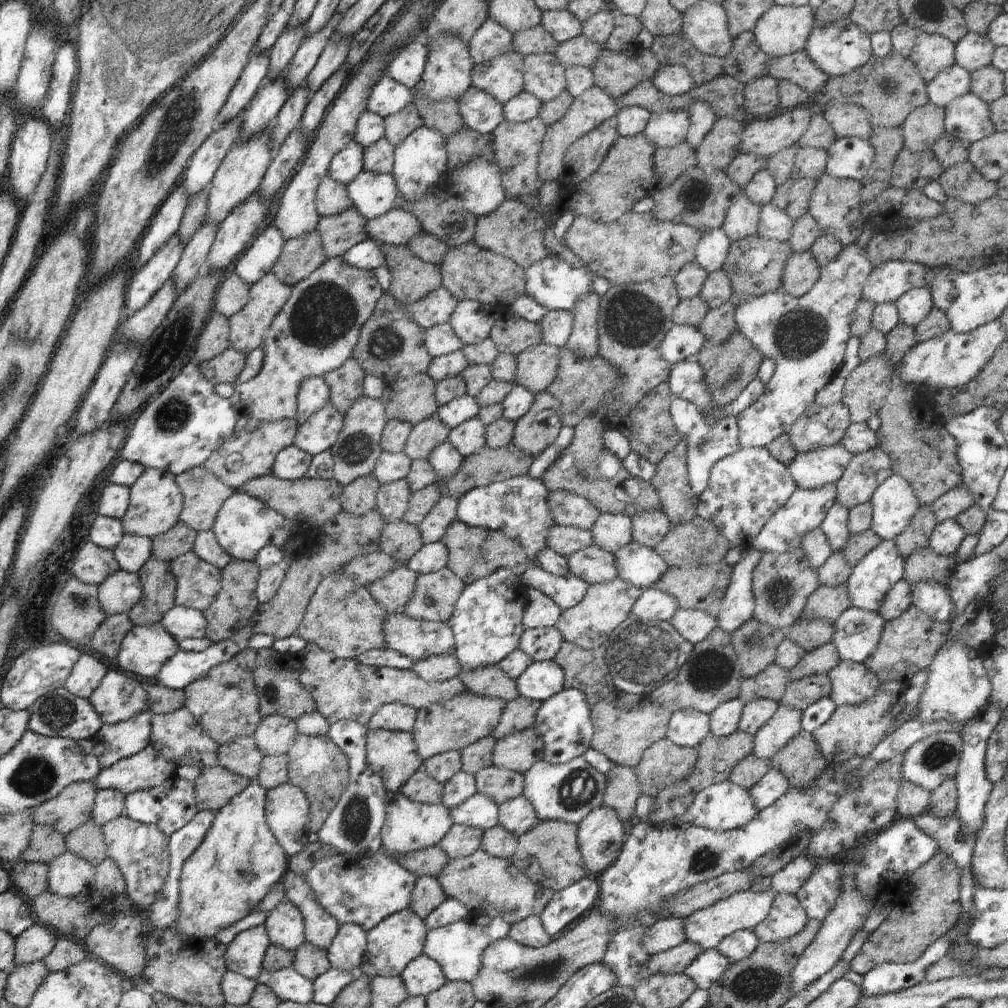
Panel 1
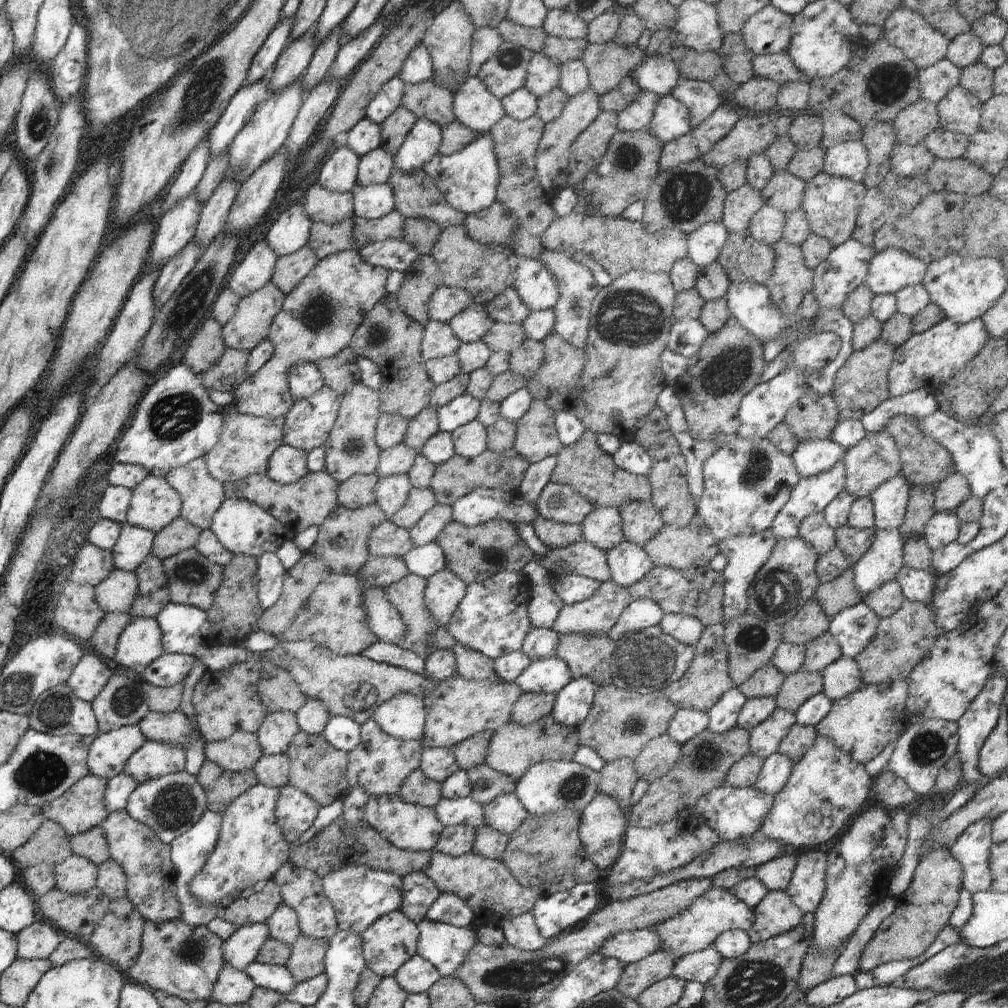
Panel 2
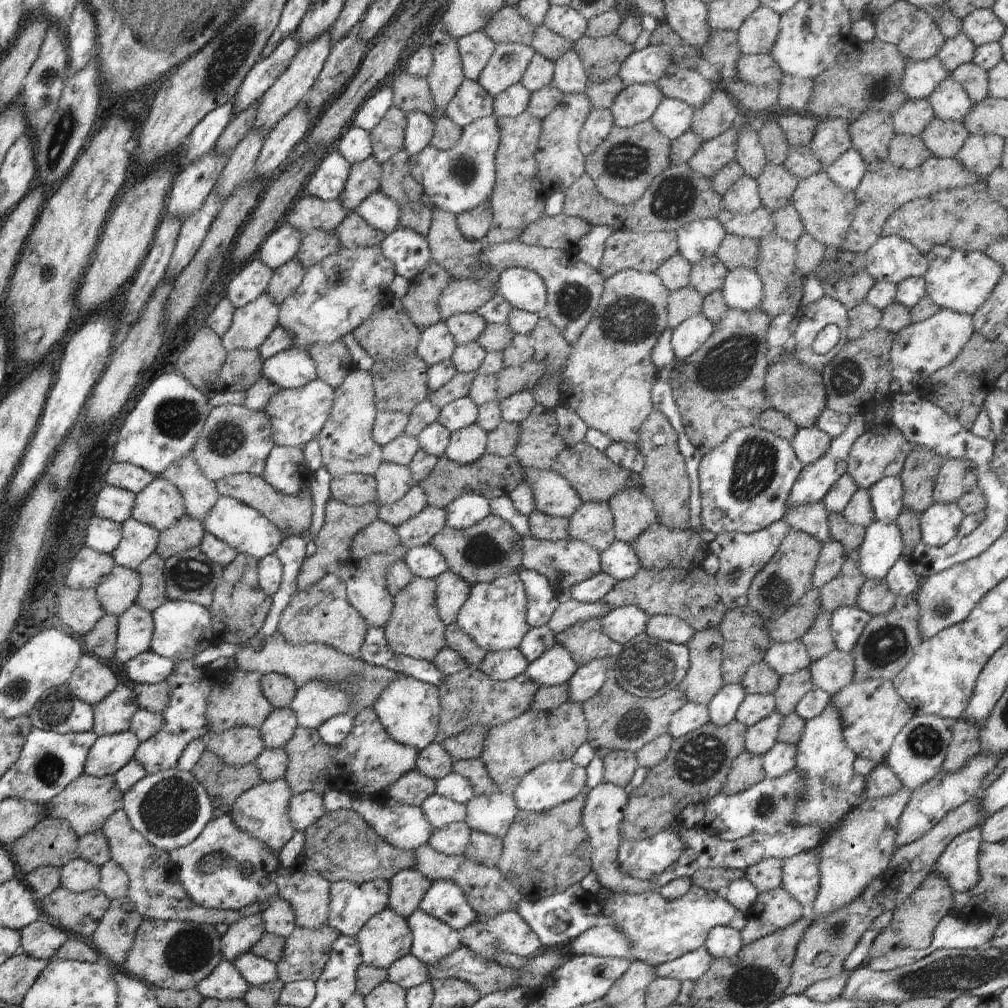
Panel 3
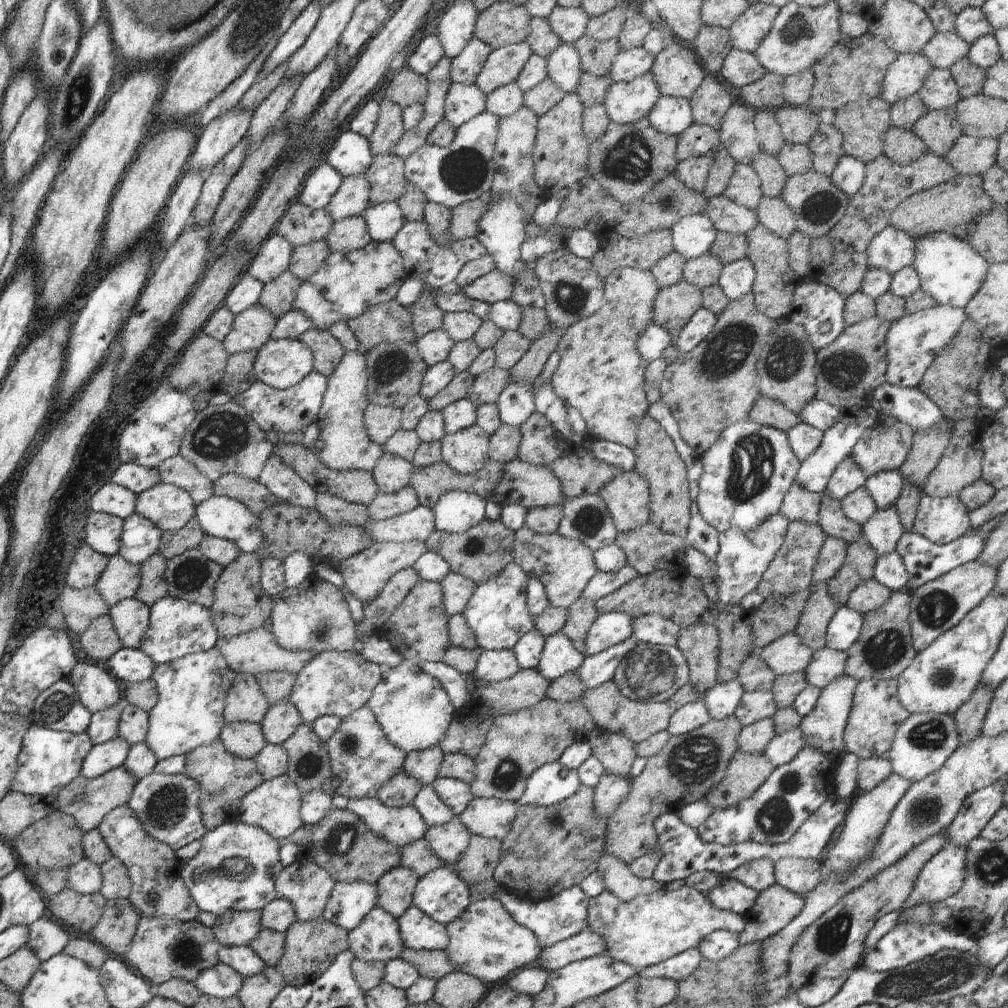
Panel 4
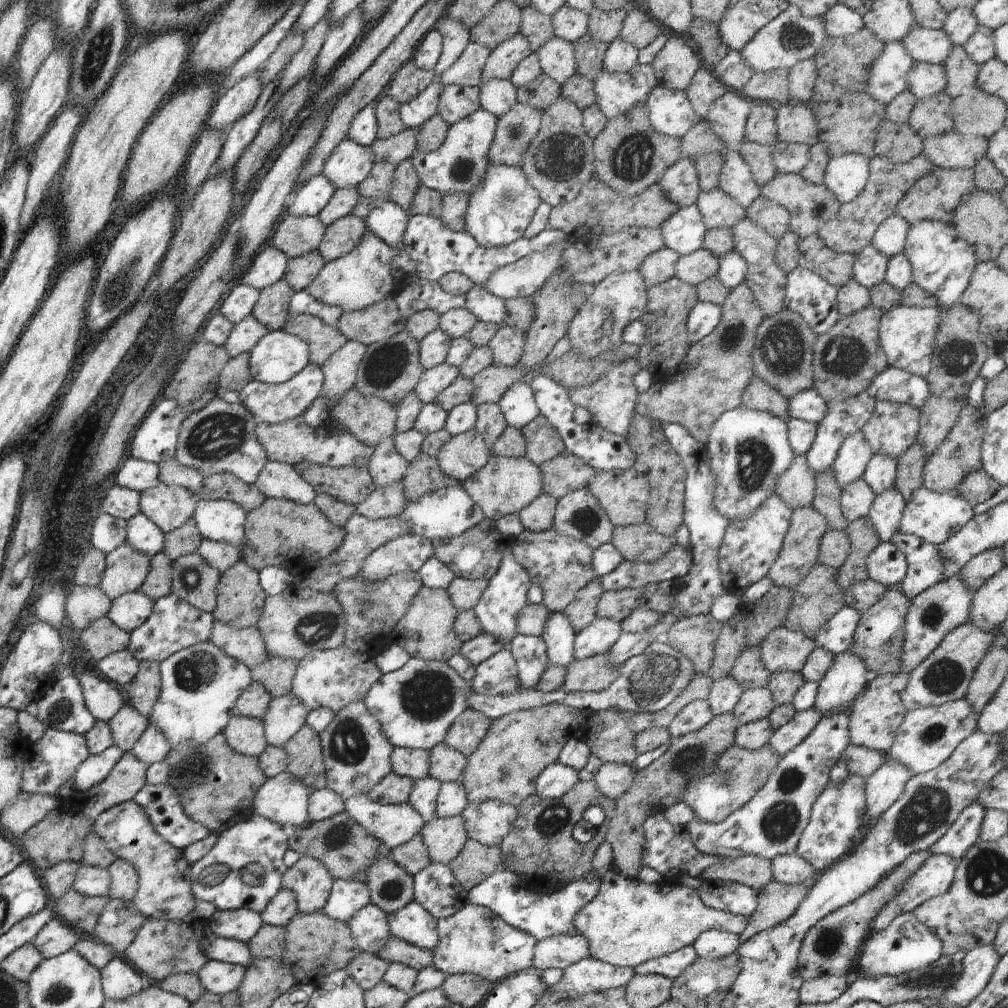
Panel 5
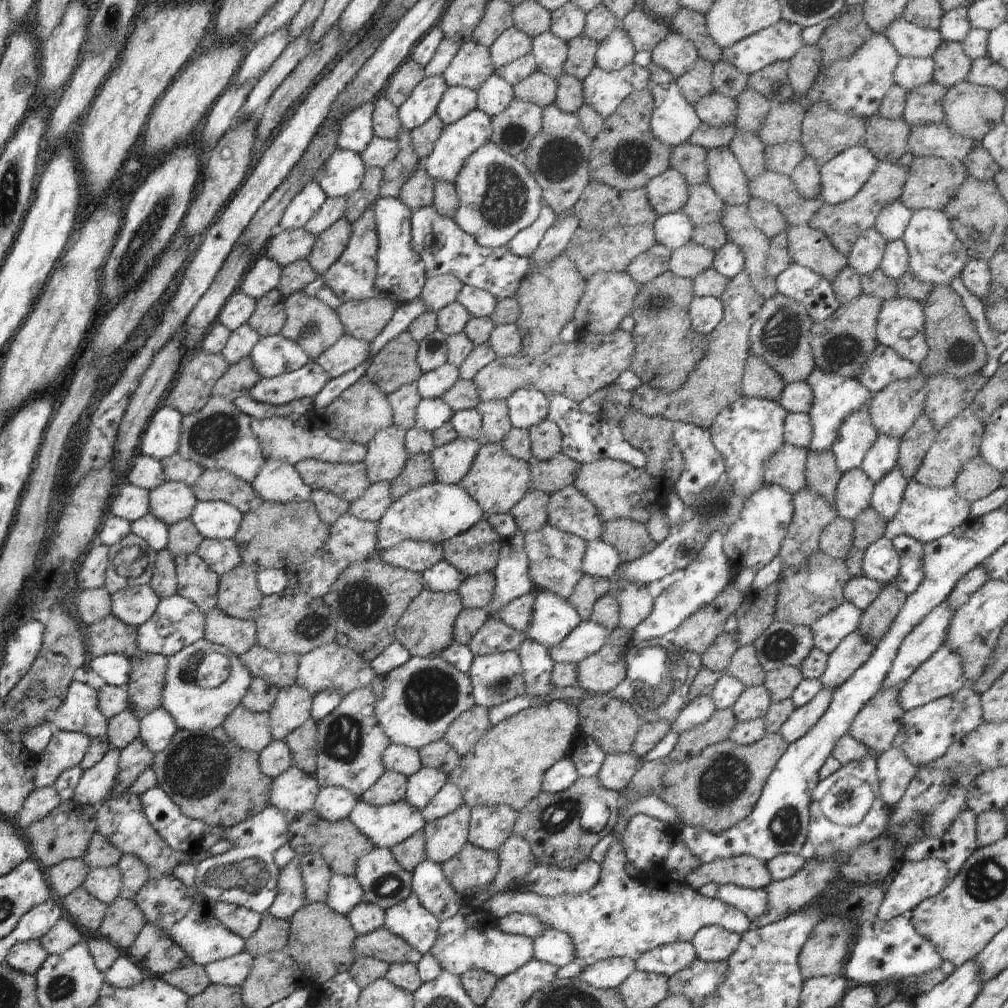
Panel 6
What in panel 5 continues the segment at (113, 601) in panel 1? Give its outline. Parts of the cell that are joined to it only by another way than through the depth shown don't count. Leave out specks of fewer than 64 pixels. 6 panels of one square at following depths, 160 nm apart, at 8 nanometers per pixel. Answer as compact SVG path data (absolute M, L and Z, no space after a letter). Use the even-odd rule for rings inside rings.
M124 542L106 555L105 563L99 587L112 600L139 590L148 574L151 557Z

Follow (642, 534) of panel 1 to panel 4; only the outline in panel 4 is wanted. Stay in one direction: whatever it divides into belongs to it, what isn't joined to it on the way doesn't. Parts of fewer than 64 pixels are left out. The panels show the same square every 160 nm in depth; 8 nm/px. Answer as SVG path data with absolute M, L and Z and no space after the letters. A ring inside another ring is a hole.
M620 471L598 492L619 533L642 528L651 518L649 482L634 471Z

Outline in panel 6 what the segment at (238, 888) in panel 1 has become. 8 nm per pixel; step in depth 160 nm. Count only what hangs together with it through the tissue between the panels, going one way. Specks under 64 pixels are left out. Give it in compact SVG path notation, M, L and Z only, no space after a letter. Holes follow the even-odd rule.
M293 764L273 779L269 805L278 807L284 814L288 811L295 815L305 813L313 809L319 791L315 778Z

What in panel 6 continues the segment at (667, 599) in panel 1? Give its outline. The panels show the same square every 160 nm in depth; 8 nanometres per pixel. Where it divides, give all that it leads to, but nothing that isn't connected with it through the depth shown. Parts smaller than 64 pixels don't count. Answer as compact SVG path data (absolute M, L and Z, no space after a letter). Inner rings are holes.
M582 621L572 630L558 648L547 648L554 663L579 664L606 644L610 629L593 621Z

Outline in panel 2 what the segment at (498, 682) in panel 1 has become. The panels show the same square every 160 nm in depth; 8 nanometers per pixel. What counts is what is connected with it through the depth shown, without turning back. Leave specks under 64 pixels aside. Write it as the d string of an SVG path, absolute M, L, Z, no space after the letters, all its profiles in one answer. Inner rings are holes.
M457 642L452 648L457 662L457 674L461 677L477 681L499 681L494 672L493 659L484 656L481 652L465 647Z

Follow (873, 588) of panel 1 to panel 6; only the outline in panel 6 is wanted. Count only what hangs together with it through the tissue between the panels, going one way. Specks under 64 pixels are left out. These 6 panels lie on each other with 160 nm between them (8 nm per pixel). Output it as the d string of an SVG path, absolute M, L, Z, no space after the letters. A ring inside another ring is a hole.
M896 465L882 480L874 484L870 507L882 516L884 522L896 516L909 482Z

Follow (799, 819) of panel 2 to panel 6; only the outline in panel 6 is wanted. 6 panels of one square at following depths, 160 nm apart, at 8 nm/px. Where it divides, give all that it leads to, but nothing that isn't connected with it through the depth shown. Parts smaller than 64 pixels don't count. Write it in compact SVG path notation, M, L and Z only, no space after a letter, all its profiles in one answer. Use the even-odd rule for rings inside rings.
M858 631L846 636L829 655L826 671L820 678L822 688L834 692L844 685L870 659L874 648Z

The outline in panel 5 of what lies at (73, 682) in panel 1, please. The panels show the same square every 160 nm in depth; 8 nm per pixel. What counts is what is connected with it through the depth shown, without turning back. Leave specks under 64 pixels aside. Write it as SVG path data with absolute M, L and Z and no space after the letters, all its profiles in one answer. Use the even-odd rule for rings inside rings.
M88 671L78 673L75 677L82 687L86 706L97 721L109 721L125 704L111 680Z

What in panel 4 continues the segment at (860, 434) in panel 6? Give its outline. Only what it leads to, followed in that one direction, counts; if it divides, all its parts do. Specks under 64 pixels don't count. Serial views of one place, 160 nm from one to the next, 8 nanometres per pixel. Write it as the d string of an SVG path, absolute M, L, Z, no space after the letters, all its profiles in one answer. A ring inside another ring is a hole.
M848 455L838 466L830 477L826 492L836 500L845 499L848 494L857 488L864 487L867 476L855 463L855 460Z

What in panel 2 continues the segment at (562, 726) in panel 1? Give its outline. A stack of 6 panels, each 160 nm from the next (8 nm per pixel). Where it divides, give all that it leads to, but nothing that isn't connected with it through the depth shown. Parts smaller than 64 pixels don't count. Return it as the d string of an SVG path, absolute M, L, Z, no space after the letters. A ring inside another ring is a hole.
M588 677L572 679L557 692L550 715L558 724L578 731L586 722L585 718L592 708L596 690L595 682Z

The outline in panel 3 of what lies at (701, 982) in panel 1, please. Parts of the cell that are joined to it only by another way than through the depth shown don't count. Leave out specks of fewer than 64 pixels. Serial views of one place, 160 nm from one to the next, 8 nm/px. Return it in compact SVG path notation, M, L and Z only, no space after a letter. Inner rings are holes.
M703 946L687 952L676 960L655 967L657 978L668 977L682 981L696 982L711 965L713 956Z

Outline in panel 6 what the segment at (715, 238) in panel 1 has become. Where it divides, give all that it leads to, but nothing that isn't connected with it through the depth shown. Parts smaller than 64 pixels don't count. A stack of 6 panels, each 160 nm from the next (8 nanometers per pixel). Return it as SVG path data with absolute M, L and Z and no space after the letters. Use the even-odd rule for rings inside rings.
M684 212L669 213L659 216L652 225L656 243L674 251L691 241L694 224Z

